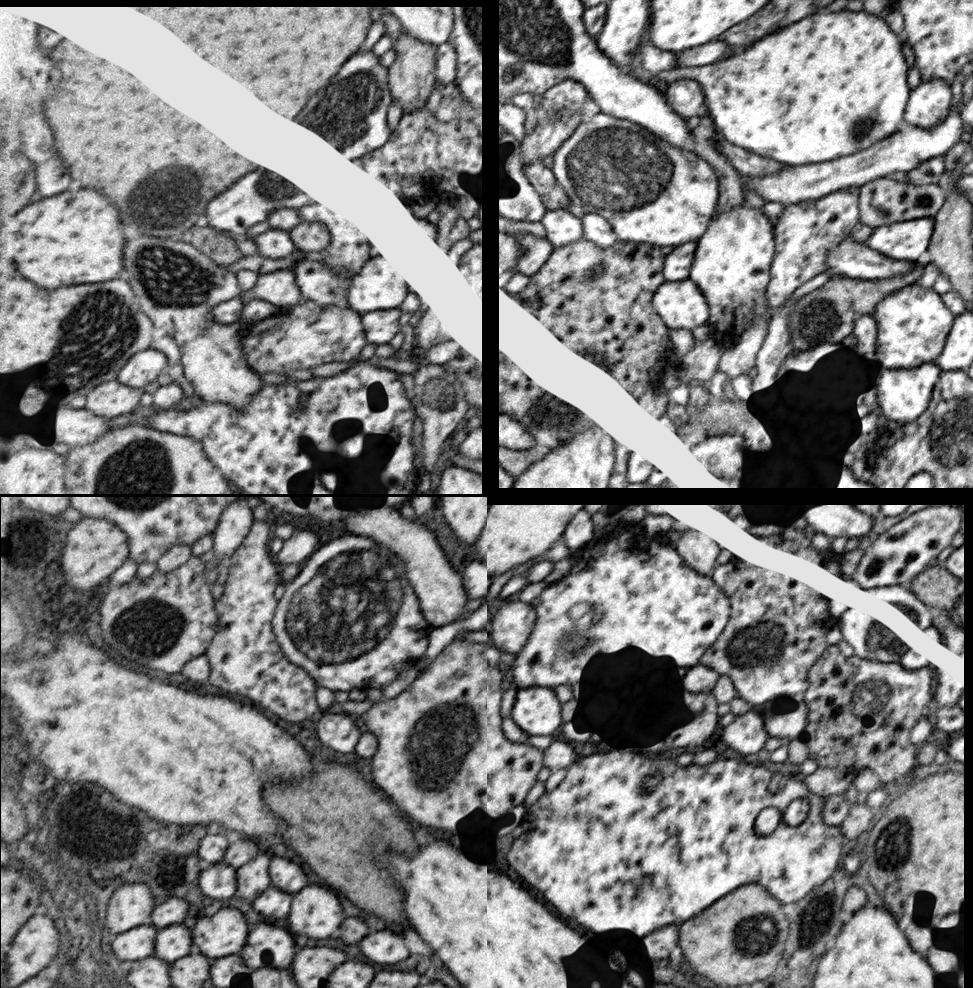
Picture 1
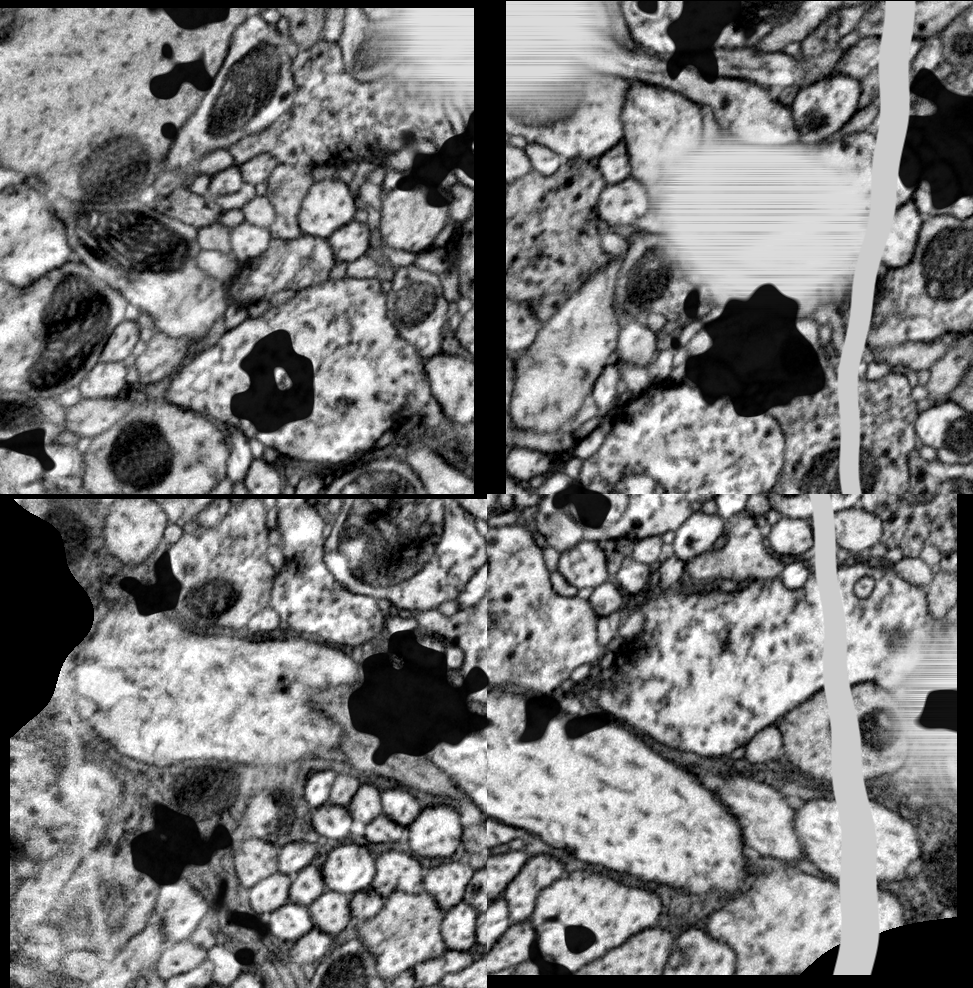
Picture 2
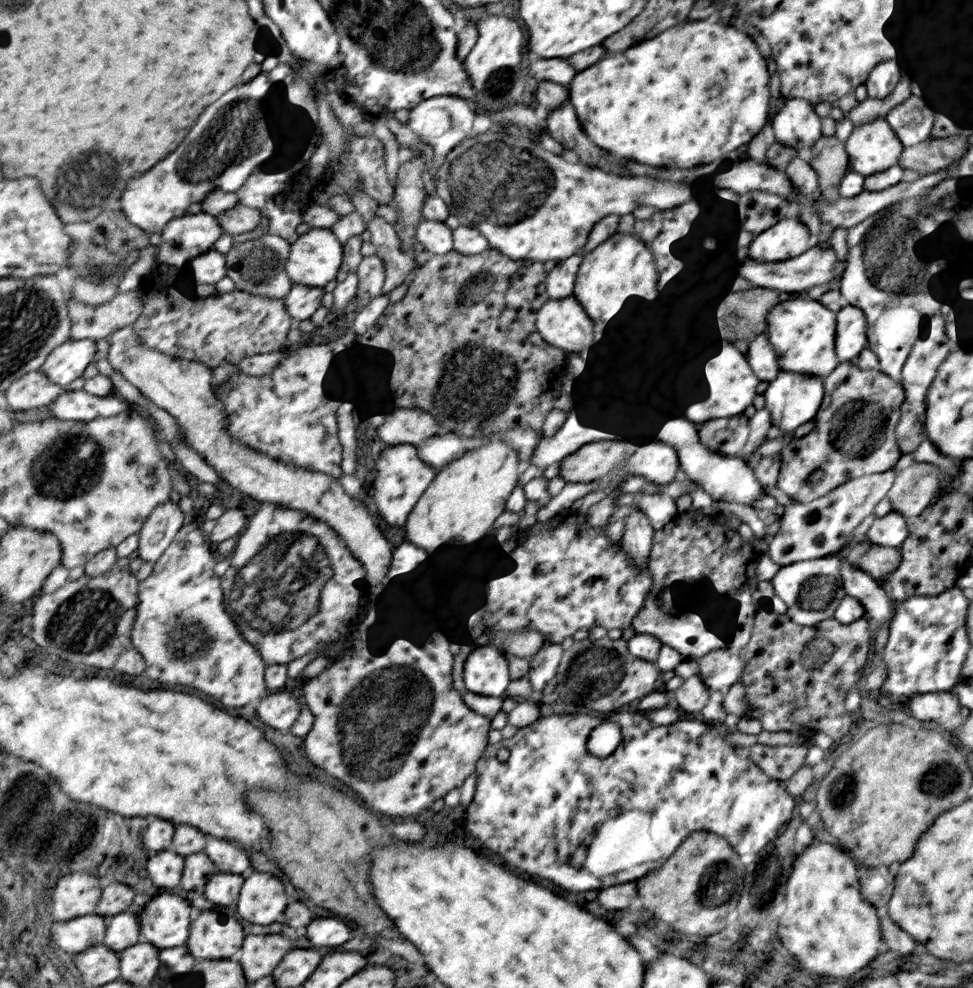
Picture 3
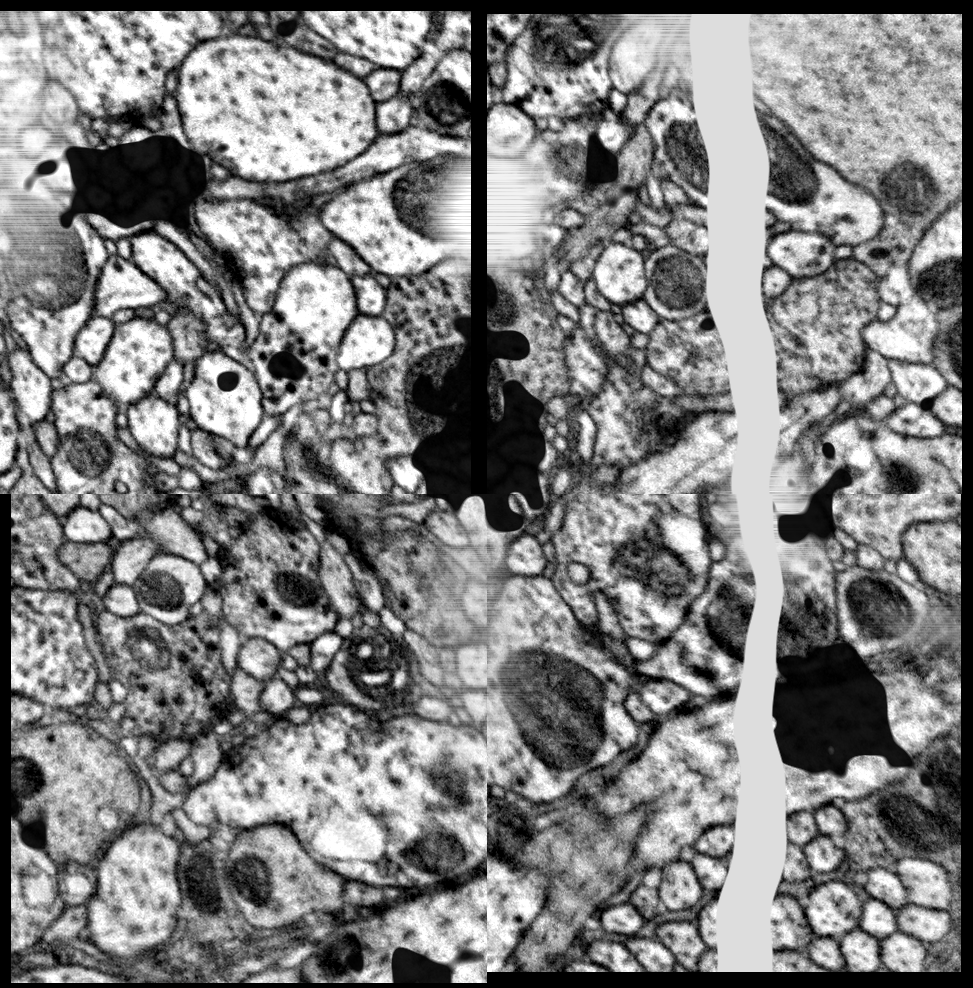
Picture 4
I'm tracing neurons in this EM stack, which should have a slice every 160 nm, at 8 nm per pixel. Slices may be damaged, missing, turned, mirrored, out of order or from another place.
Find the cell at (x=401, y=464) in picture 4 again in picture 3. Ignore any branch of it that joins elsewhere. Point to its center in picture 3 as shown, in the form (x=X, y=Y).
(x=725, y=478)

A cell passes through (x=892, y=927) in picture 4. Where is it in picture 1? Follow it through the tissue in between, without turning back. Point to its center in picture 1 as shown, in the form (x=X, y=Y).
(x=172, y=943)

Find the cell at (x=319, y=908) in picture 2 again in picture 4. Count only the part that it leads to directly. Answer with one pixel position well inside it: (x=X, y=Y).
(x=863, y=952)

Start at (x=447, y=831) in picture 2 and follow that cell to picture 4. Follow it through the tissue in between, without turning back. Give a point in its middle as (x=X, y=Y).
(x=680, y=890)

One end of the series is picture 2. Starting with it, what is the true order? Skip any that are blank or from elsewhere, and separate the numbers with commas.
2, 1, 3, 4

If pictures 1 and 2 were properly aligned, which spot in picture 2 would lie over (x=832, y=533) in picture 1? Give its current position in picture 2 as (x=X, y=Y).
(x=873, y=369)

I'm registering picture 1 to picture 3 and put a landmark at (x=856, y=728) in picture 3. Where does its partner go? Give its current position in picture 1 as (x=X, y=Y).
(x=906, y=778)

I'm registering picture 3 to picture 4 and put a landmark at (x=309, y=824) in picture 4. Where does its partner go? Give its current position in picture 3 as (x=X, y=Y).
(x=661, y=830)

